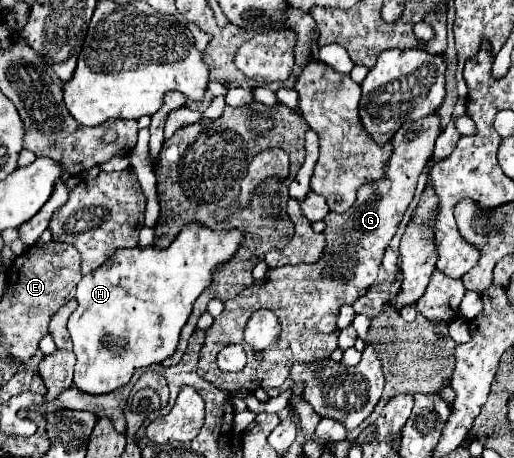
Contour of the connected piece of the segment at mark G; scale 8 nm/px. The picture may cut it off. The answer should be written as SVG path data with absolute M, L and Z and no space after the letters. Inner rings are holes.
M438 111L428 117L422 117L420 121L404 123L392 139L394 155L388 161L386 177L372 185L360 187L358 201L350 211L328 213L328 217L324 219L324 237L328 241L324 257L316 261L316 265L288 265L271 269L269 278L255 281L252 289L246 289L246 293L240 293L240 297L224 303L224 311L214 319L212 327L206 331L206 343L198 361L198 373L206 381L228 393L238 389L254 393L260 387L278 389L288 379L290 367L294 363L312 363L330 357L330 353L338 345L338 311L344 303L354 303L356 297L362 297L368 291L368 287L376 283L378 265L382 263L384 249L390 245L398 223L402 221L404 211L408 209L414 197L418 175L428 163L440 133L442 129ZM250 309L270 309L282 325L278 339L262 351L262 357L256 357L256 351L244 342L244 328L248 319L252 317L250 313L254 313ZM232 343L245 346L247 364L237 373L220 371L216 365L216 353Z

